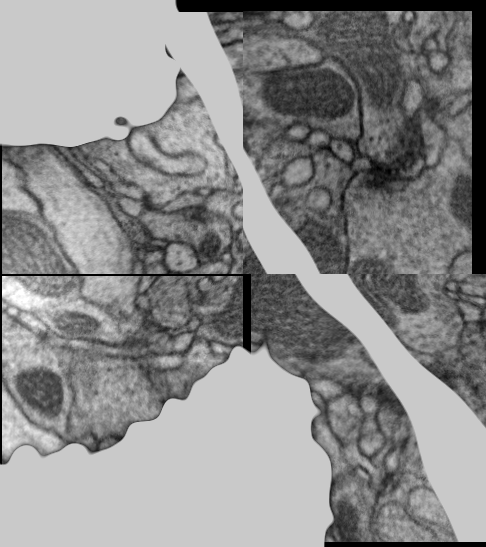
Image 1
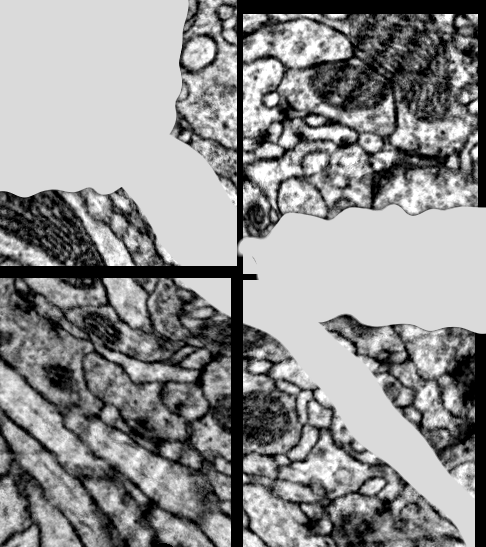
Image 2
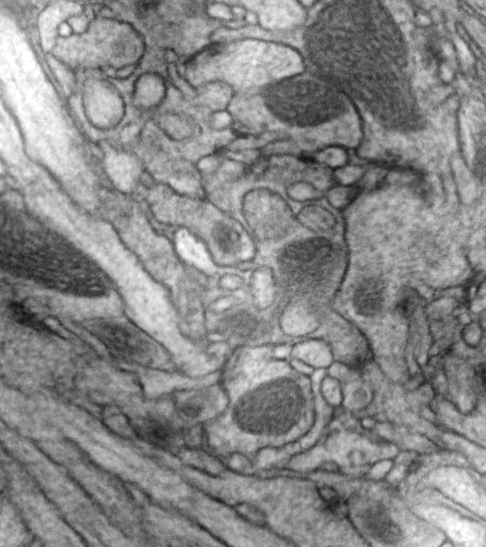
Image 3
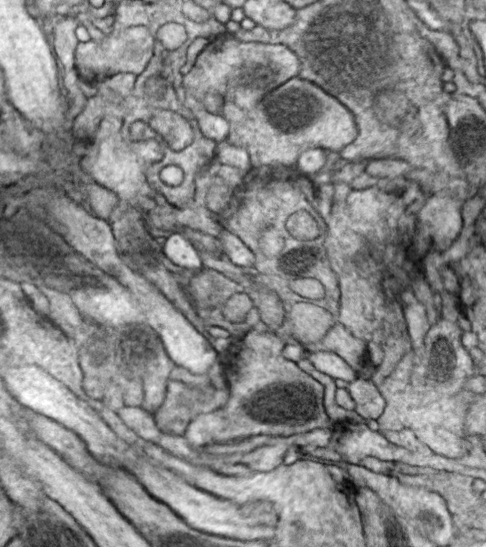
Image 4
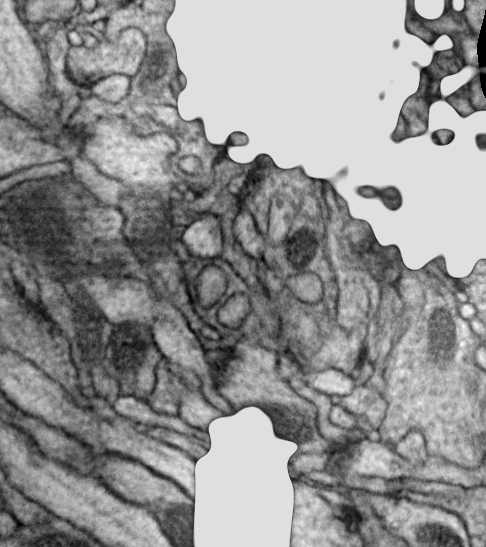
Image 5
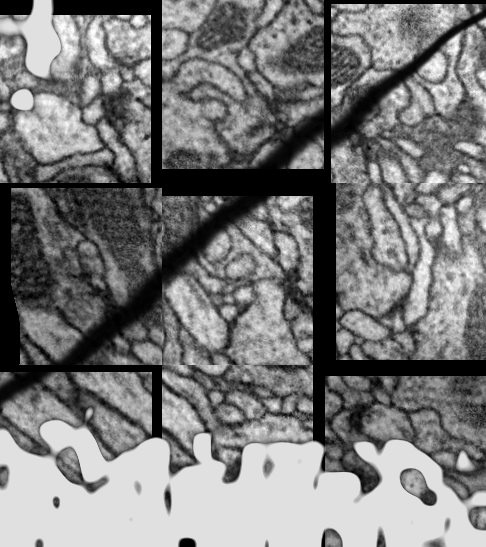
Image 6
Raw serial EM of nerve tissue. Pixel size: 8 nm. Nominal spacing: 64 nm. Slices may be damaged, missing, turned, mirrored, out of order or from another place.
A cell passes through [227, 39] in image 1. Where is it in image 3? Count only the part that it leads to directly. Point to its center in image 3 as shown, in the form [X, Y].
[367, 41]

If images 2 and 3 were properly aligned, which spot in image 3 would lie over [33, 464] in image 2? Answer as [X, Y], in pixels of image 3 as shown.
[35, 474]

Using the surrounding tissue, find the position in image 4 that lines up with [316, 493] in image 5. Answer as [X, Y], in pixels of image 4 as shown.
[320, 468]

